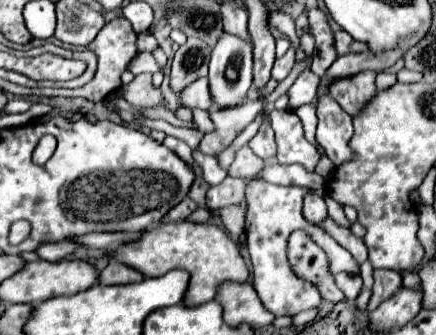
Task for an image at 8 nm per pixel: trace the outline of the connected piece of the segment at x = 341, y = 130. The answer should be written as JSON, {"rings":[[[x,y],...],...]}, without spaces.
{"rings":[[[327,94],[317,96],[317,116],[319,116],[319,126],[317,126],[317,142],[325,148],[325,154],[331,158],[331,162],[343,164],[353,152],[349,152],[349,140],[353,136],[353,124],[351,116],[341,110],[341,106]]]}

